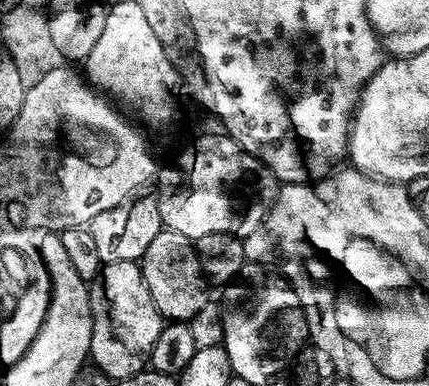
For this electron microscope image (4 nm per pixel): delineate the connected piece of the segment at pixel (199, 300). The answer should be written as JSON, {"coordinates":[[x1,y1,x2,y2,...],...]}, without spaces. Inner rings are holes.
{"coordinates":[[166,230,159,232,157,238,149,242,149,250,145,250,141,267,159,315,168,321,190,322,193,314,209,303,209,285,203,278,194,243,185,234]]}

